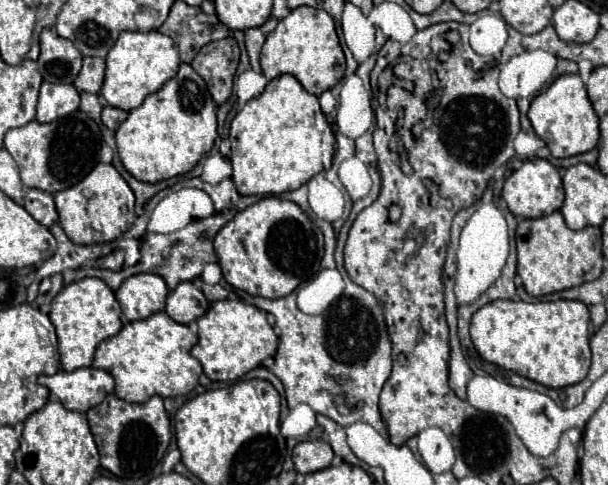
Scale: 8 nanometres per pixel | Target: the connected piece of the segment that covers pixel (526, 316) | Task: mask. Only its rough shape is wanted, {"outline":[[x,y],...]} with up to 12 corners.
{"outline":[[494,300],[470,337],[486,362],[558,390],[588,374],[578,300]]}

